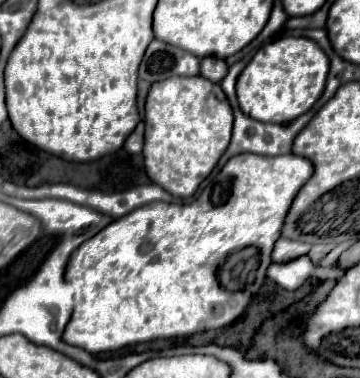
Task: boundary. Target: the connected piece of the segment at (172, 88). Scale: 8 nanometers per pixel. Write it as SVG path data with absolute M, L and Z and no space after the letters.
M201 75L153 83L145 99L143 159L147 177L175 197L191 197L227 149L231 127L233 111L219 83Z

